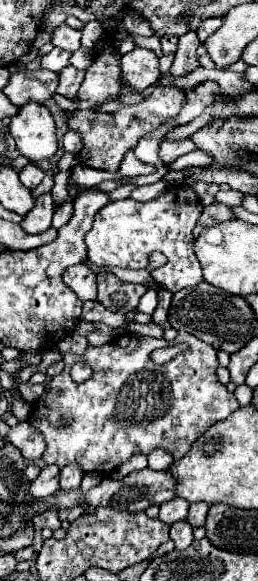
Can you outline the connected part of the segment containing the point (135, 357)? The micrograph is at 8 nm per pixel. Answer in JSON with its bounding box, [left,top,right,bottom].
[29,331,239,475]

